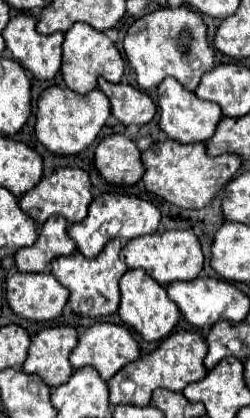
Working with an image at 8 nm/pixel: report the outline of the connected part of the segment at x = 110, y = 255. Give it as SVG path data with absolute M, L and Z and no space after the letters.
M111 239L95 259L87 259L79 251L53 259L51 273L71 291L69 305L77 315L103 317L103 315L113 315L117 311L117 307L119 307L119 279L129 269L119 259L121 247L123 247L123 243L119 239Z

